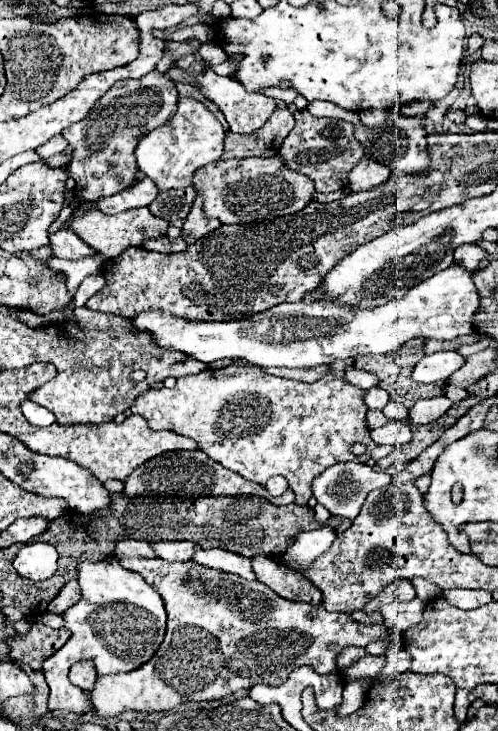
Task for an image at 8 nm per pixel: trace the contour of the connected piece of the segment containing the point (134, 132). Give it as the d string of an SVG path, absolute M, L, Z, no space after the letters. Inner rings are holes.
M154 70L138 80L118 80L84 120L66 128L62 136L72 146L68 174L76 180L78 196L86 202L96 202L102 196L118 194L120 190L136 184L138 170L134 148L144 134L172 118L176 102L176 84L166 74ZM94 142L104 142L108 148L94 148Z

